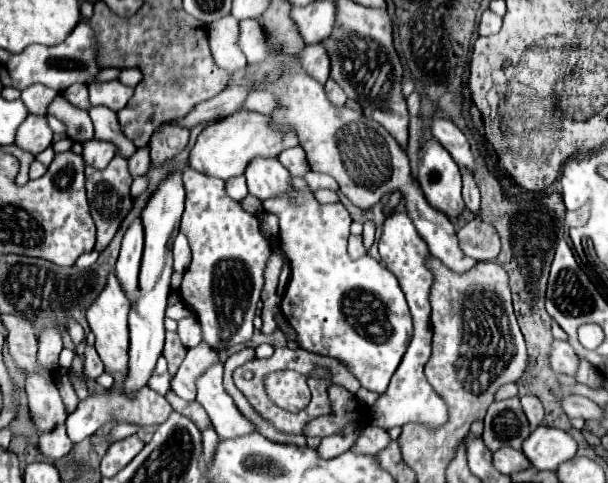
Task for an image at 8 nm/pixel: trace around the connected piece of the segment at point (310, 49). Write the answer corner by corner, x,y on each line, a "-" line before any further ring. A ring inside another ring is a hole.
322,43
306,45
306,49
300,55
300,63
308,75
318,79
320,83
326,83
326,79
330,75
330,57

